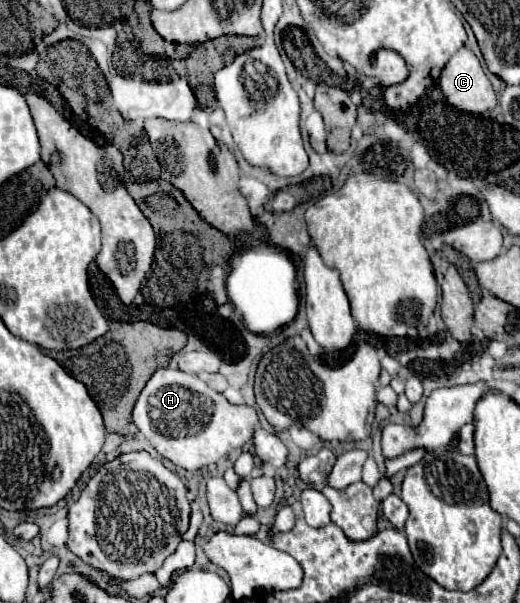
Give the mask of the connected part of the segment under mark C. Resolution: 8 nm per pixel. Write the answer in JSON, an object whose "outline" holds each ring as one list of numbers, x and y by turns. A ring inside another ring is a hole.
{"outline":[[462,47,442,69,440,91,450,105,474,115,484,115,498,103,492,83,468,47]]}

